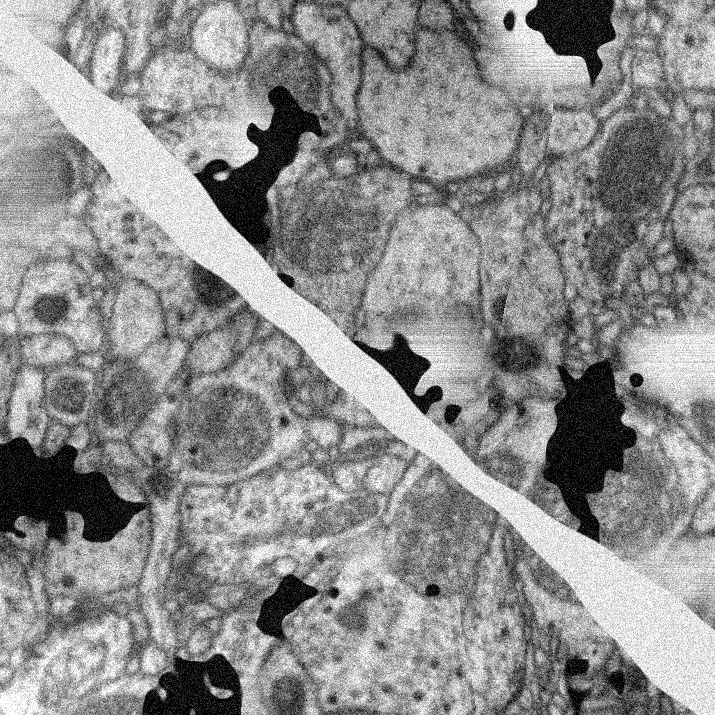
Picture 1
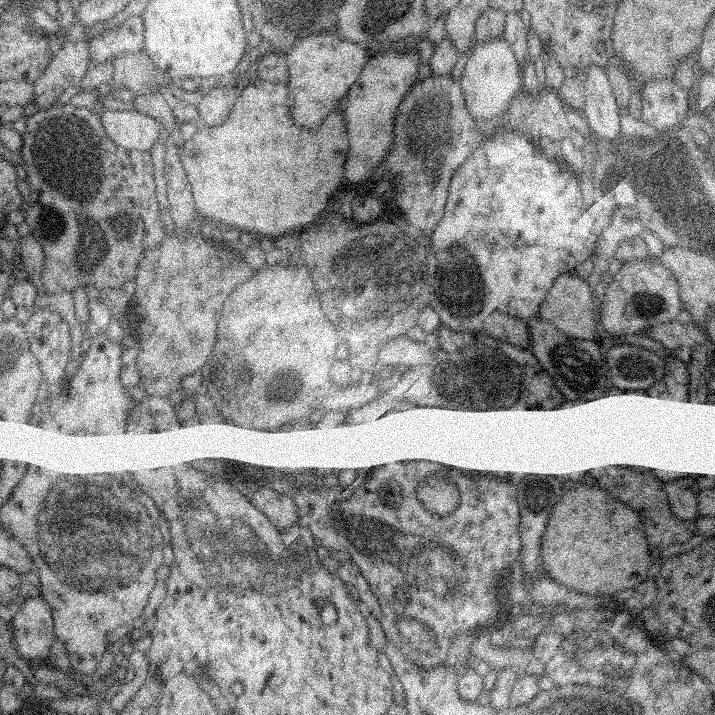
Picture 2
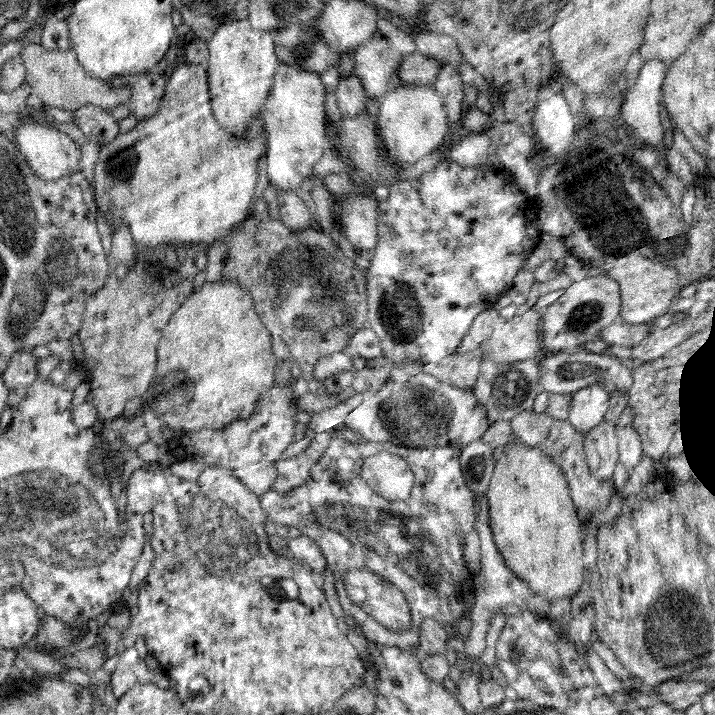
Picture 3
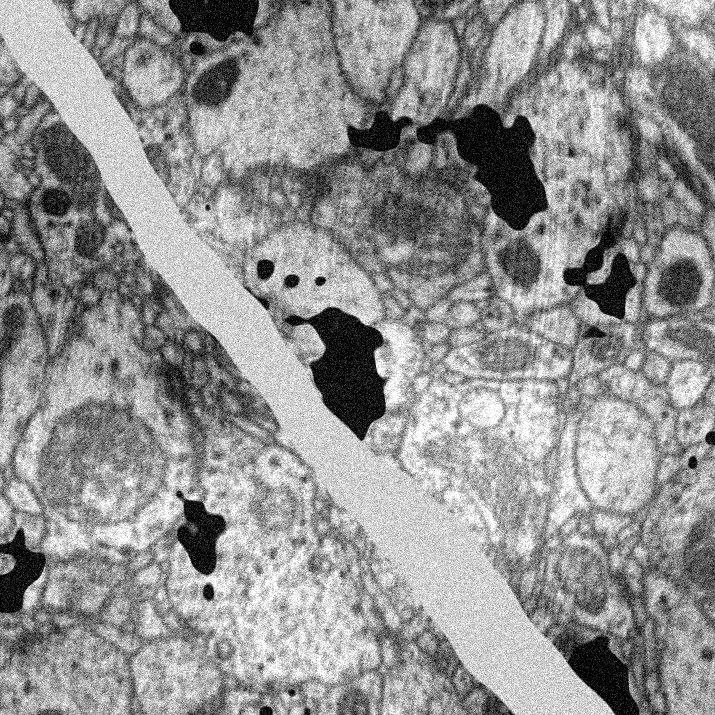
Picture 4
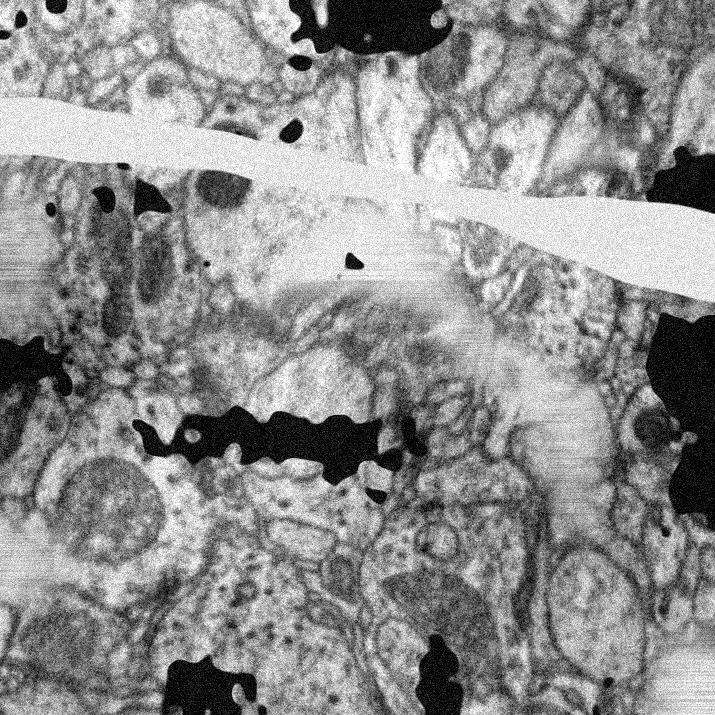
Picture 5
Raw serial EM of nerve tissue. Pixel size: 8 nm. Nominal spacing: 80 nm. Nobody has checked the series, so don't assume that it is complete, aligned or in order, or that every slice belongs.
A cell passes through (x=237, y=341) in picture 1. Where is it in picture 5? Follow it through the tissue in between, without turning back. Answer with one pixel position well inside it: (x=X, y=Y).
(x=529, y=446)

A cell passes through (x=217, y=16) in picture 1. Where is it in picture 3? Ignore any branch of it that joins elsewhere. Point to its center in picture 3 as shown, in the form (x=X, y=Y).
(x=415, y=119)

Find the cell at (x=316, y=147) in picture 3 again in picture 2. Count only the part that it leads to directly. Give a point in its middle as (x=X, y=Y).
(x=373, y=99)

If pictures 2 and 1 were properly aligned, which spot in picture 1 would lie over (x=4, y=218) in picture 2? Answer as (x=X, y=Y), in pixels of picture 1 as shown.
(x=683, y=249)

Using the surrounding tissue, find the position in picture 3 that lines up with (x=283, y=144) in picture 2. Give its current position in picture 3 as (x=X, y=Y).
(x=208, y=131)

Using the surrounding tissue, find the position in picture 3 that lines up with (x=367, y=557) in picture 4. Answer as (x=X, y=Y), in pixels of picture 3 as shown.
(x=338, y=583)

